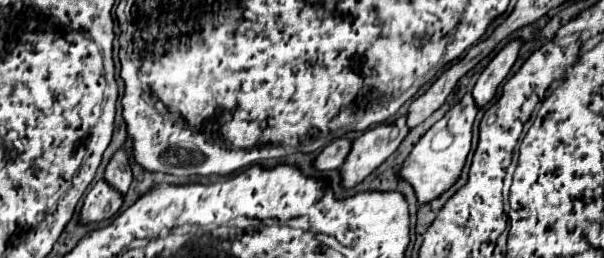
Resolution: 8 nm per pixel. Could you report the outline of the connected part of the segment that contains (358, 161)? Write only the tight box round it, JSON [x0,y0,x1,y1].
[340,116,410,188]

